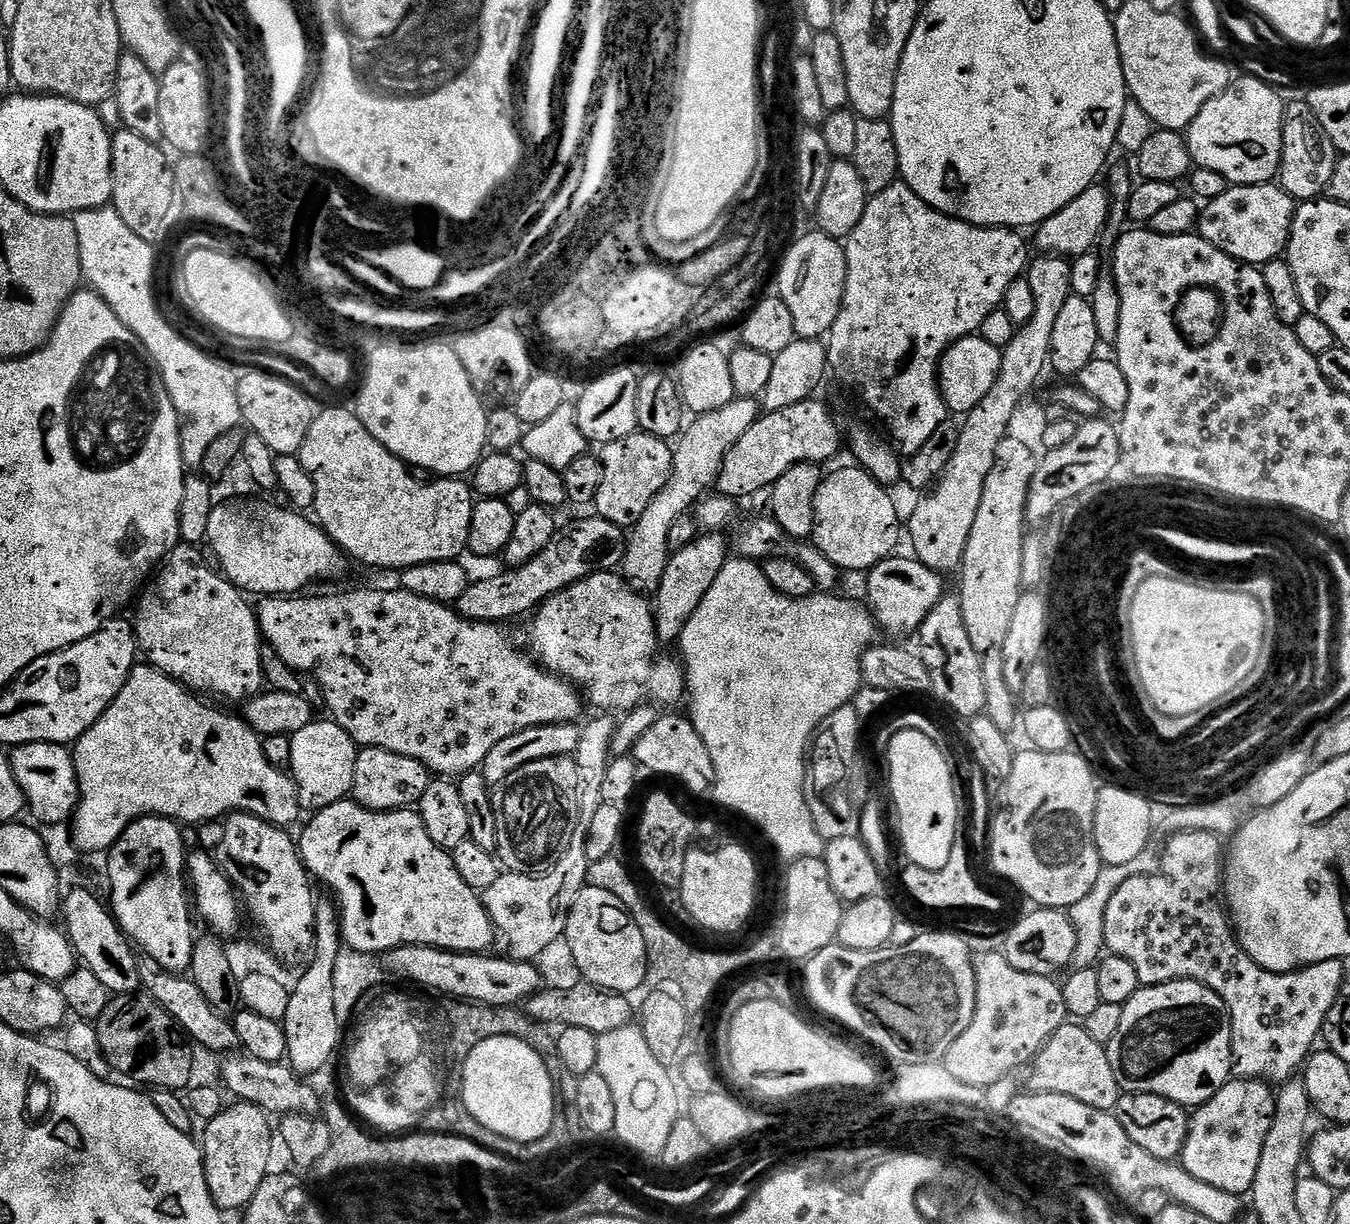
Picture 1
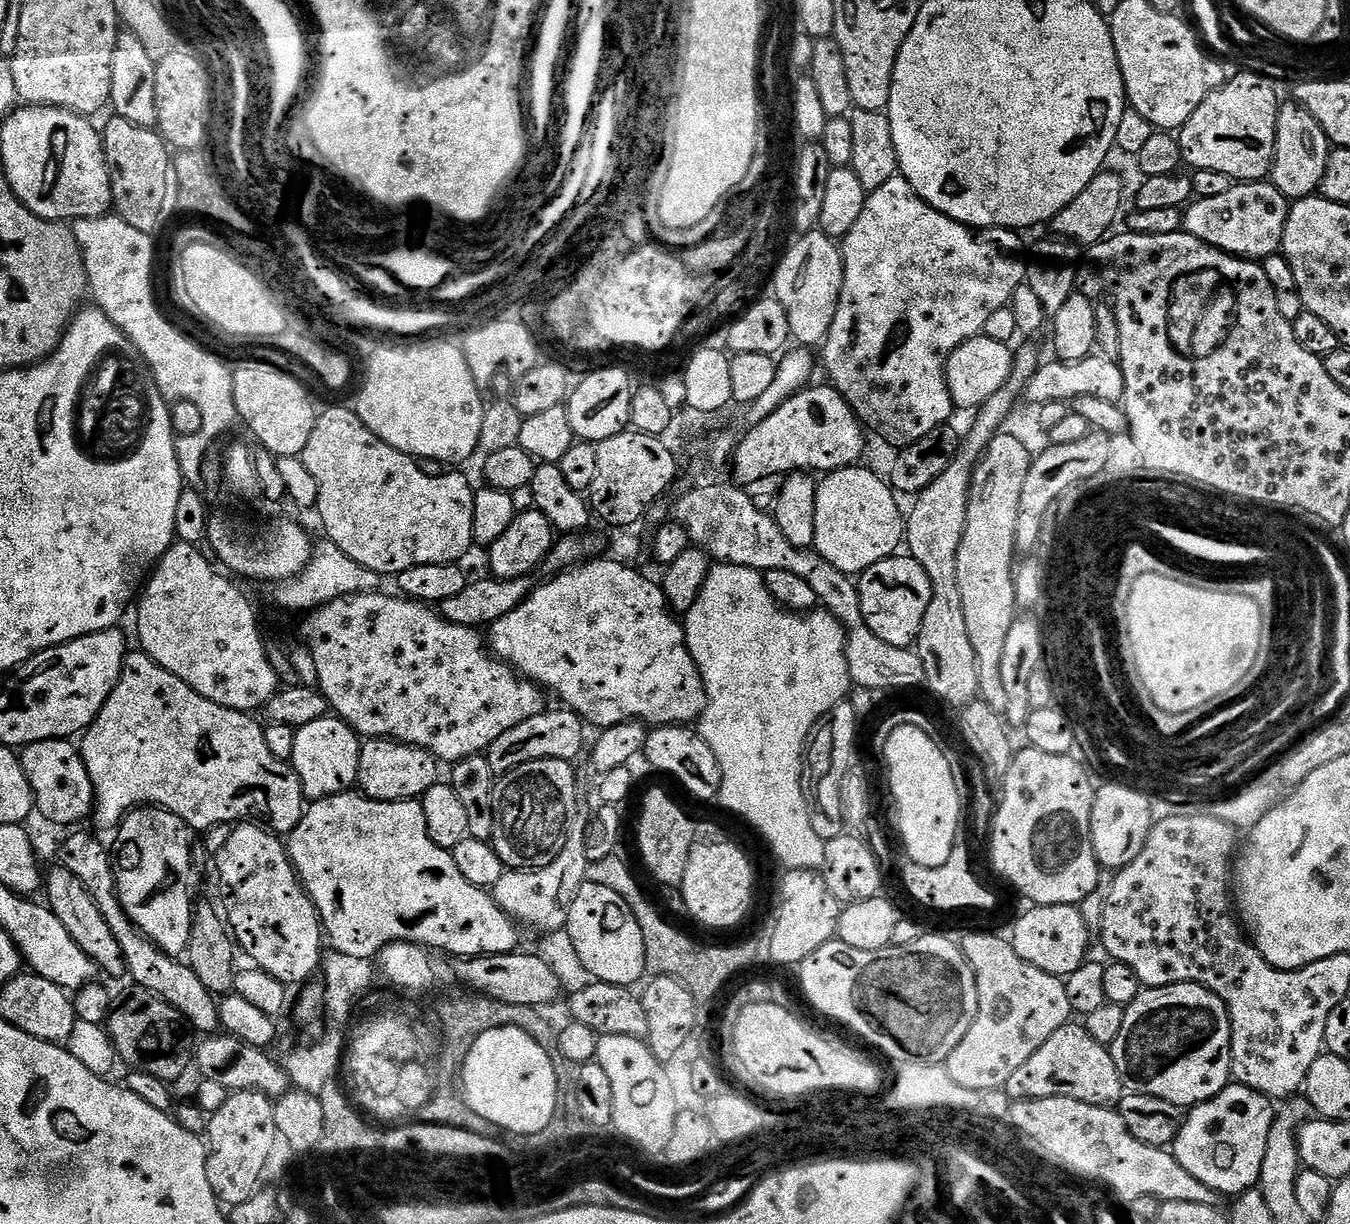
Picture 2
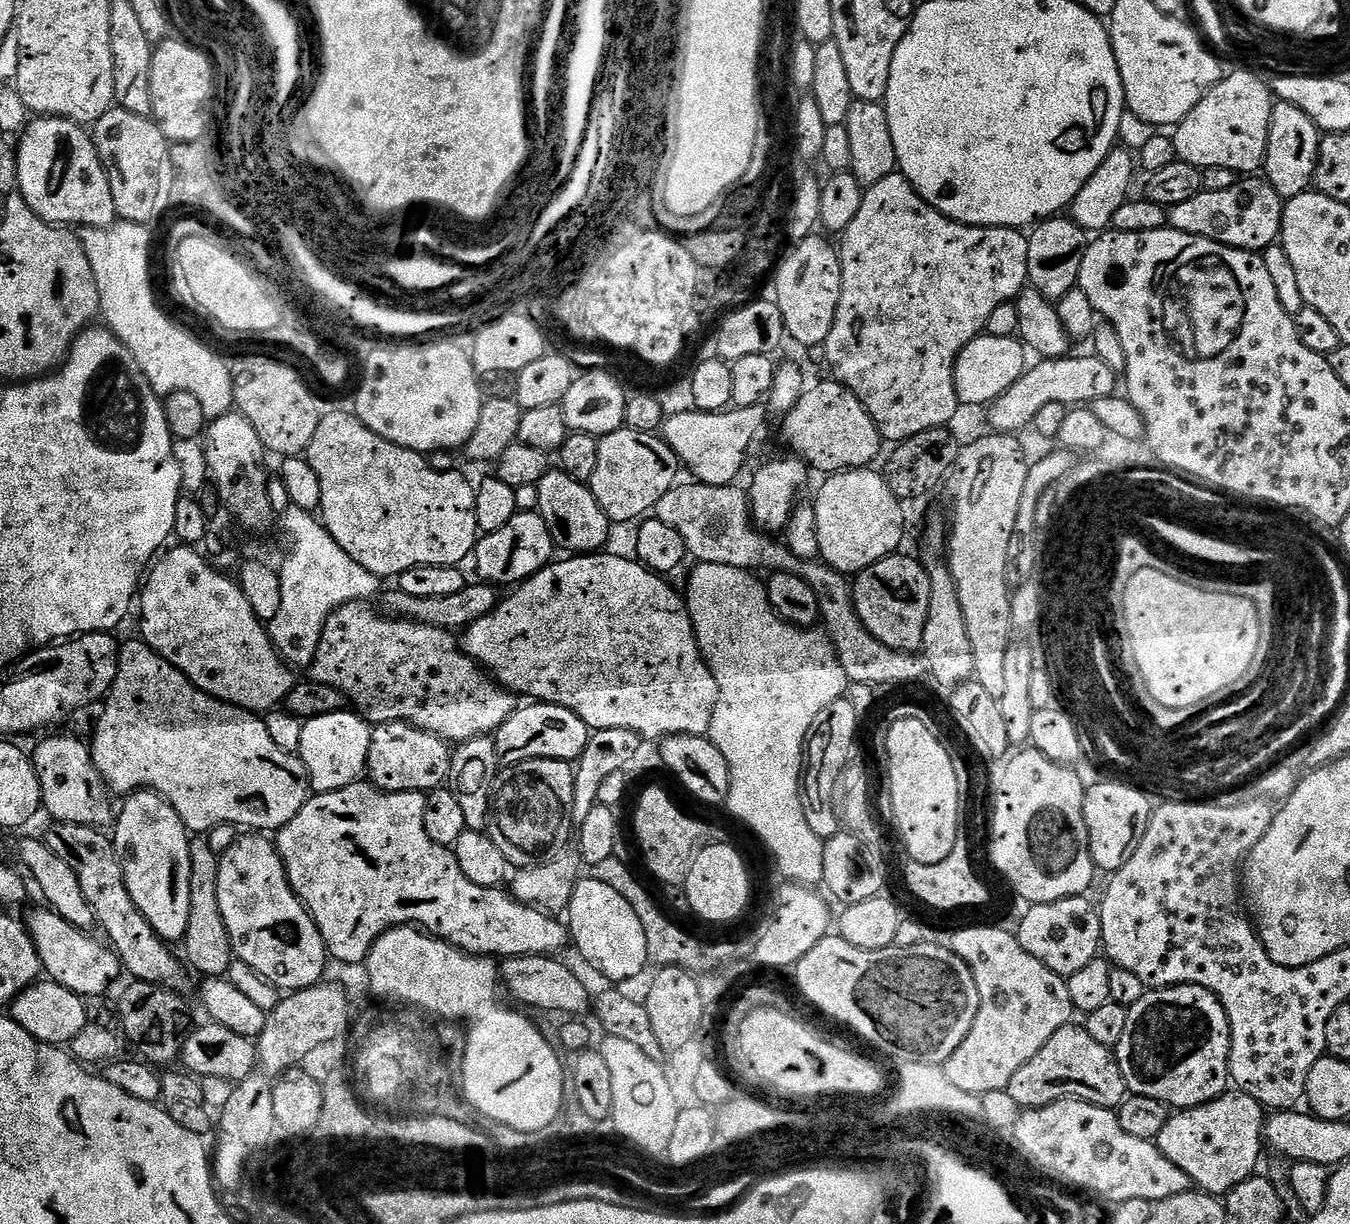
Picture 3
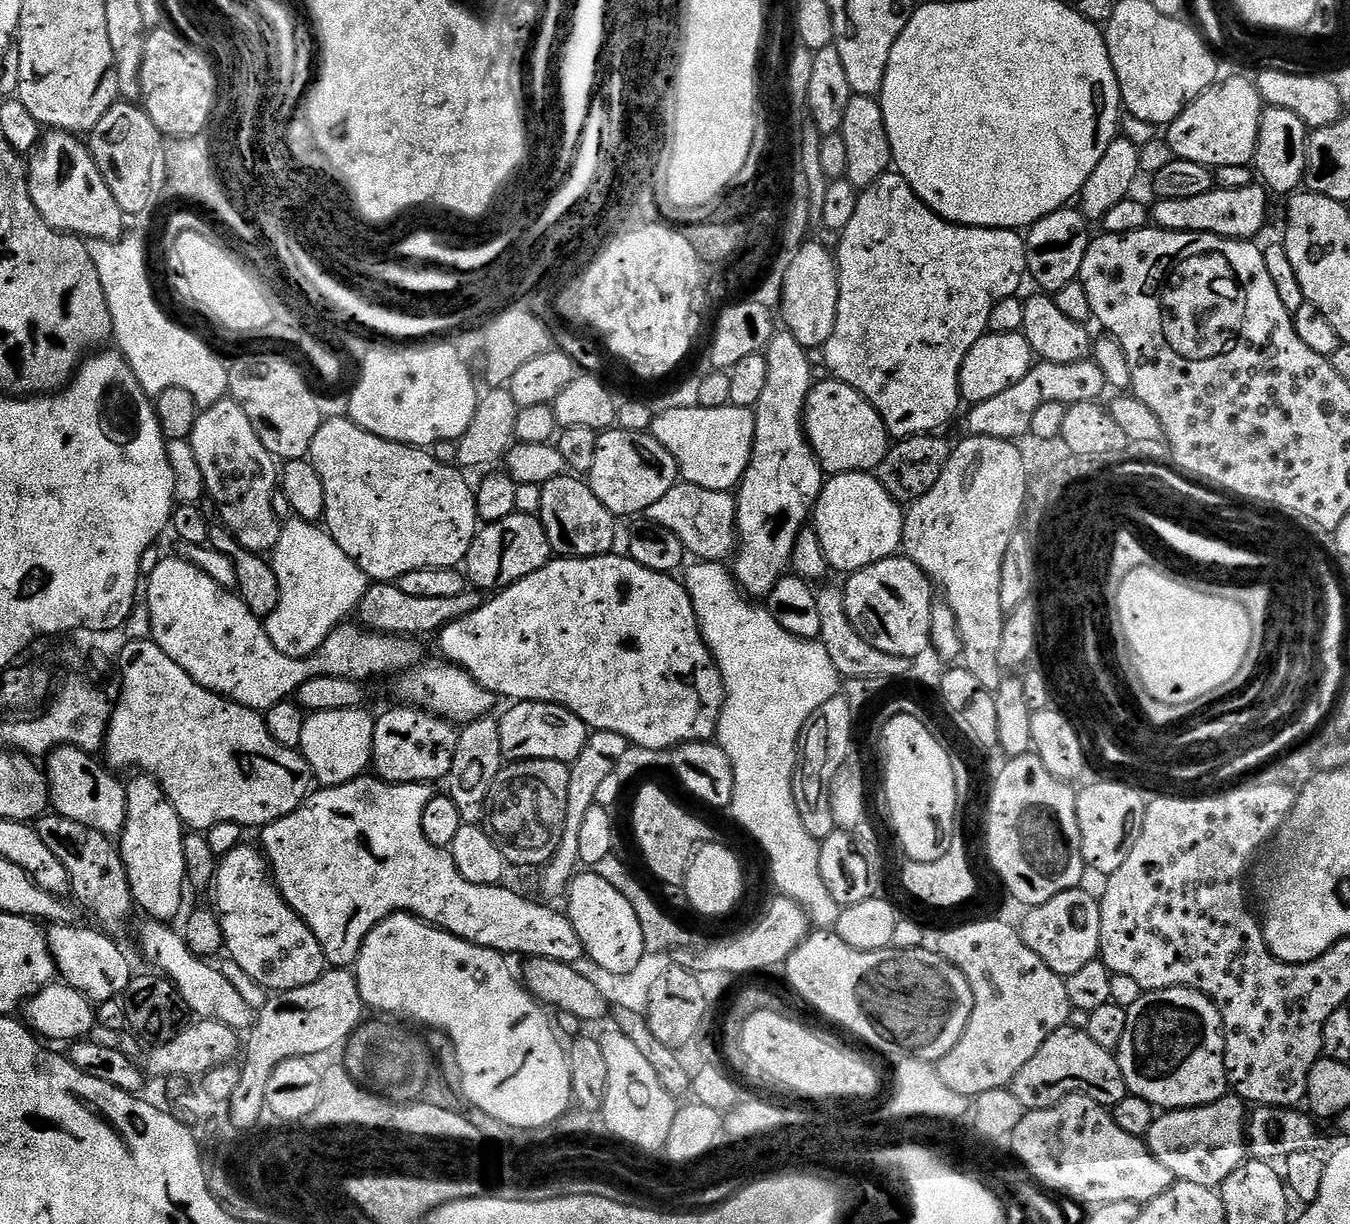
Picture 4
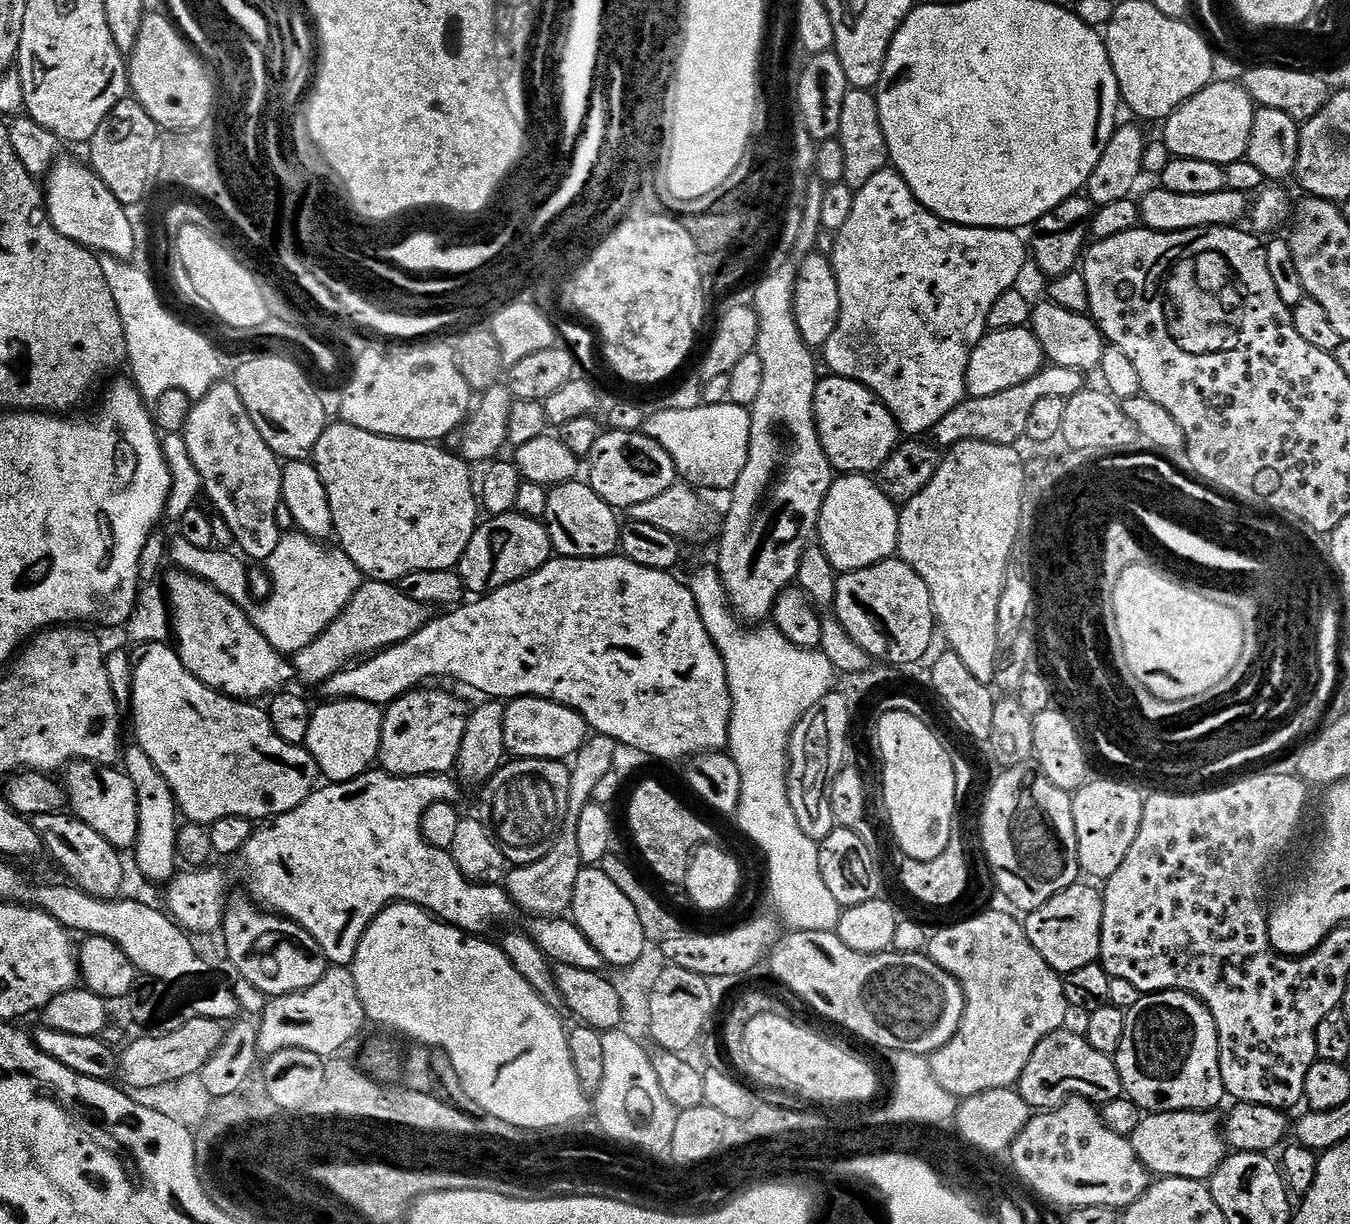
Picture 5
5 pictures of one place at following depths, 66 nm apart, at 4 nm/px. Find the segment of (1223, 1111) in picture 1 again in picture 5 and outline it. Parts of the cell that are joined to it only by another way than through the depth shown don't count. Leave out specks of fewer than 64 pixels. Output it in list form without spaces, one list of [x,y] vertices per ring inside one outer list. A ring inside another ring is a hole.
[[[1215,1111],[1206,1112],[1153,1112],[1145,1115],[1138,1122],[1138,1130],[1134,1130],[1131,1136],[1134,1154],[1145,1166],[1153,1177],[1181,1176],[1191,1180],[1211,1181],[1212,1175],[1218,1170],[1218,1166],[1226,1155],[1224,1133],[1222,1131],[1221,1117],[1216,1117]]]

